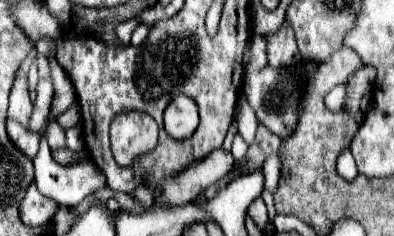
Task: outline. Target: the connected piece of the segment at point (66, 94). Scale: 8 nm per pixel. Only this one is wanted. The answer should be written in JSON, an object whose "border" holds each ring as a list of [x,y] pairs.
{"border":[[[50,56],[48,62],[50,62],[50,72],[52,72],[52,82],[54,82],[54,100],[52,100],[50,114],[48,114],[46,122],[52,122],[60,114],[64,114],[66,108],[70,108],[70,104],[74,102],[74,88],[70,86],[68,76],[62,74],[62,68],[58,68],[56,58]]]}

